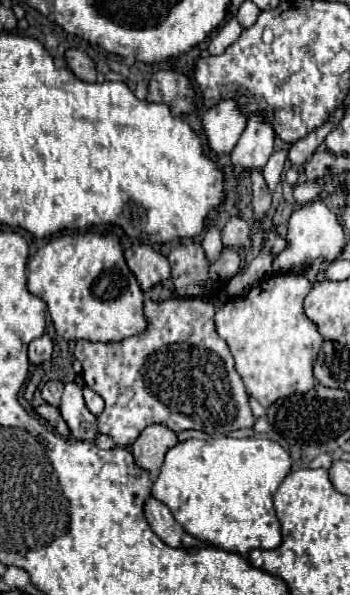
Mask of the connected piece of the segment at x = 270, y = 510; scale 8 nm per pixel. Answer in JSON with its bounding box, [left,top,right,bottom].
[152,438,288,556]

